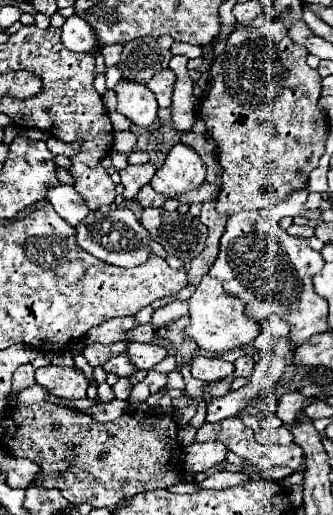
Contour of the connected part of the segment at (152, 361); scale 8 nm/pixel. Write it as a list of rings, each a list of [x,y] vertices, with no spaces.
[[[129,343],[127,355],[131,359],[131,363],[137,369],[153,369],[159,361],[163,361],[167,357],[167,349],[159,347],[159,345],[151,345],[151,343]]]

